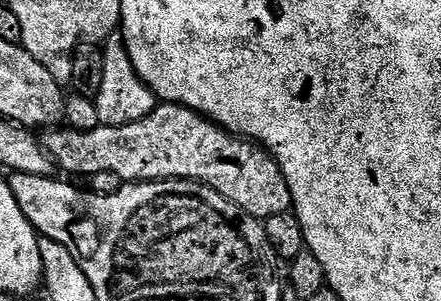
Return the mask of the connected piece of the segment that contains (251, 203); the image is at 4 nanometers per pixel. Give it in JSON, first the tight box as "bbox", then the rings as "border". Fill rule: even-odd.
{"bbox":[43,104,293,219],"border":[[[158,104],[149,117],[126,125],[100,125],[95,131],[79,131],[68,127],[54,127],[44,134],[43,148],[53,159],[58,170],[78,173],[82,179],[94,177],[99,171],[111,171],[119,175],[122,183],[139,181],[198,181],[201,185],[219,191],[235,207],[247,215],[264,219],[271,215],[283,215],[293,207],[291,191],[283,171],[266,149],[249,139],[228,133],[221,126],[182,105]]]}

